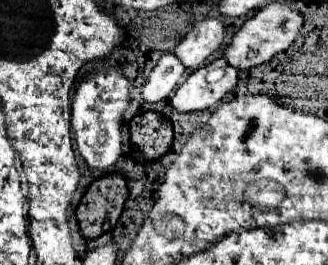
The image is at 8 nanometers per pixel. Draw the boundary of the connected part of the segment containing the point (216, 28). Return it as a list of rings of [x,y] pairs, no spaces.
[[[206,17],[178,43],[174,53],[188,69],[198,69],[206,59],[222,47],[226,25],[216,17]]]

